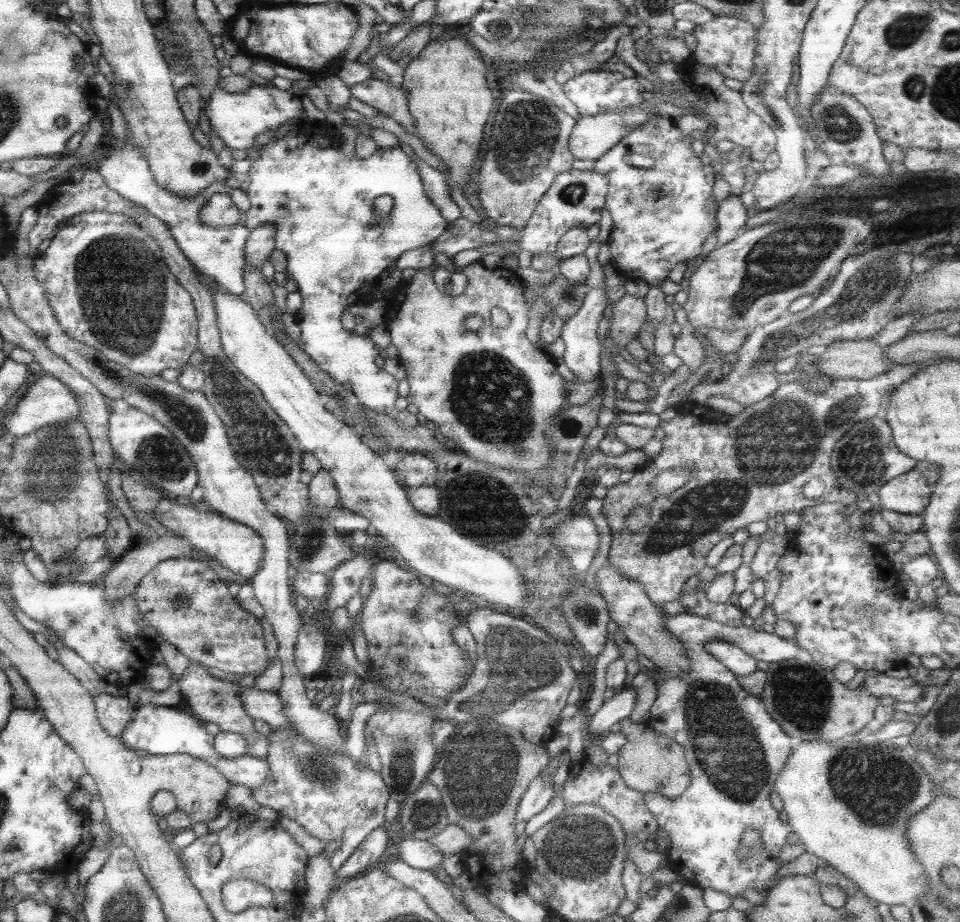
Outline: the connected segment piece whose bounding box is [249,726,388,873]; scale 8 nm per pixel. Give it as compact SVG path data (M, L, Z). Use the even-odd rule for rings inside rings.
M291 726L287 731L270 730L267 738L270 748L265 760L269 766L269 780L265 780L257 788L249 788L251 799L259 806L273 810L279 816L293 820L310 836L325 843L330 840L337 840L339 844L328 859L333 873L338 872L345 859L369 832L375 828L386 826L384 806L388 799L388 788L382 781L379 772L363 767L363 763L353 767L343 754L325 753L315 749L312 745L305 743L300 738L300 734Z

